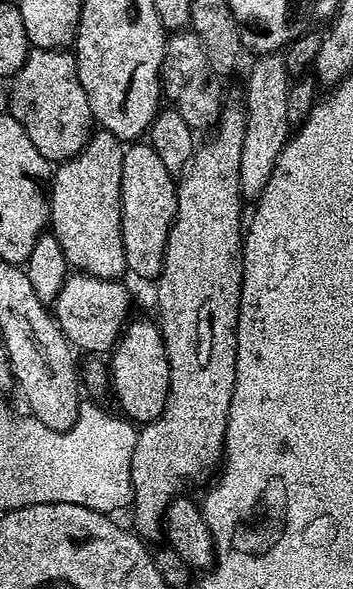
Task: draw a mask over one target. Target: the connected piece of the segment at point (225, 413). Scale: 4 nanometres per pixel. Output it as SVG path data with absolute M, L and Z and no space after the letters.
M224 106L223 113L219 117L219 122L213 128L211 140L207 144L200 146L196 150L194 157L191 158L191 164L183 172L177 183L175 196L177 197L177 209L175 210L175 220L171 226L171 232L167 238L167 248L163 258L163 271L159 274L155 291L155 303L159 306L159 315L157 322L160 331L163 332L163 344L169 357L169 385L171 392L167 398L165 409L161 417L157 417L151 423L142 424L138 428L136 437L136 449L133 451L131 483L133 494L133 508L135 507L134 530L140 539L152 541L151 539L160 538L161 524L164 515L167 513L167 506L178 497L184 494L190 483L198 481L202 475L207 475L211 470L220 466L221 460L225 454L223 446L227 436L227 418L229 417L229 405L233 401L233 389L235 388L235 378L237 377L237 321L239 320L239 310L241 309L241 285L243 284L243 241L245 238L245 211L243 215L243 206L245 200L241 191L241 151L242 138L245 137L247 112L242 106L231 107Z

